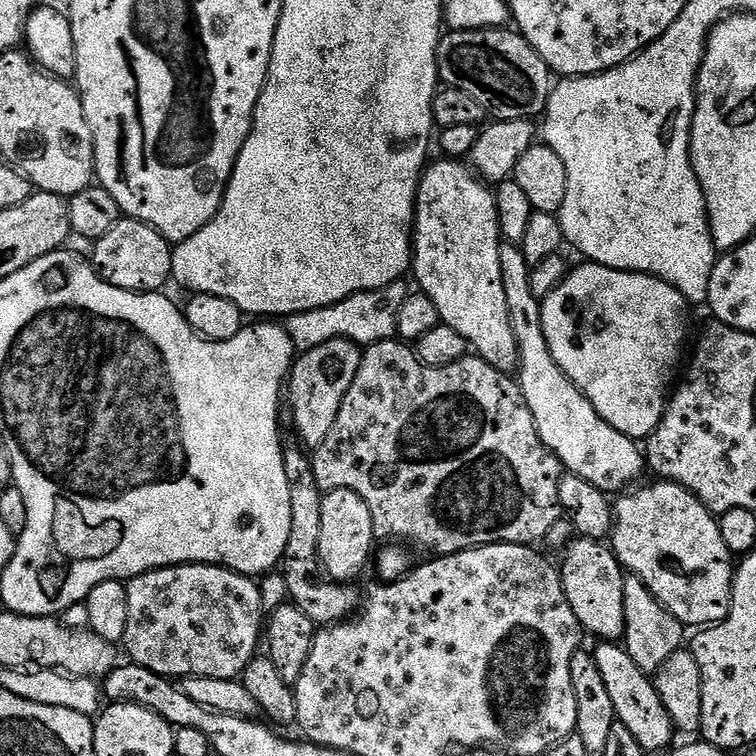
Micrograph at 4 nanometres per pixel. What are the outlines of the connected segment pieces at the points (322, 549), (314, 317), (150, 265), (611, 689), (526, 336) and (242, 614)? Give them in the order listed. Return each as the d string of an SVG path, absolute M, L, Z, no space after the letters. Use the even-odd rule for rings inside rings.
M334 490L324 493L322 498L322 531L318 533L318 558L324 568L324 574L329 580L338 580L341 582L356 582L356 579L364 572L364 567L368 564L368 559L373 559L374 548L372 544L377 543L374 534L374 522L370 518L370 506L354 494L354 490Z
M395 280L385 288L347 296L332 308L306 310L302 314L289 316L286 320L288 338L300 354L314 350L314 346L322 346L322 342L331 340L349 340L361 346L391 340L396 336L398 310L410 294L410 288L406 285L404 280Z
M121 218L114 226L114 230L102 234L102 238L95 241L91 248L90 263L92 269L106 282L110 282L110 286L118 286L127 292L160 292L163 289L163 284L172 280L173 245L165 236L158 234L158 230L154 230L140 220Z
M600 642L595 646L597 648L594 648L594 655L598 662L598 671L602 673L602 682L606 686L606 691L610 693L610 702L614 702L617 721L624 724L626 730L630 730L630 734L634 734L634 738L638 738L638 742L643 746L645 753L652 754L659 748L661 750L667 749L673 743L674 729L670 722L670 714L666 714L666 706L662 706L662 698L658 698L658 690L653 677L649 673L643 672L634 662L634 658L630 658L628 651L619 643Z
M501 243L498 262L502 266L502 287L506 289L506 314L510 314L510 330L514 330L514 342L518 346L518 383L522 390L522 398L526 398L526 406L530 406L530 414L534 414L534 426L538 426L542 442L560 459L571 475L586 478L590 486L598 486L598 490L603 492L623 493L629 486L635 485L639 481L636 479L646 472L646 456L641 445L626 434L614 430L610 422L603 420L598 410L594 410L592 403L577 390L574 382L570 382L570 378L560 369L558 362L554 362L554 354L550 354L550 346L542 330L542 300L534 294L534 290L530 290L530 269L519 246Z
M179 564L135 576L127 581L126 587L126 634L122 648L128 651L127 659L131 663L169 678L197 676L234 680L243 677L246 666L258 654L256 647L262 644L266 613L259 583L253 577L216 564Z

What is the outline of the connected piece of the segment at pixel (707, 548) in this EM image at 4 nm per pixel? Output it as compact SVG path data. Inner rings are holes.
M655 483L645 488L633 487L615 501L611 550L625 573L638 577L659 604L664 600L672 604L672 616L678 618L681 624L689 629L696 628L692 630L720 624L730 614L734 575L734 557L726 550L726 542L722 542L720 521L702 501L680 484Z

